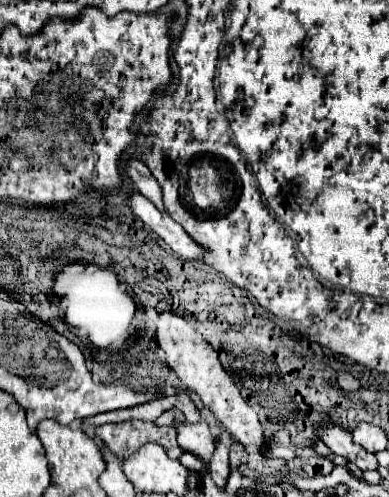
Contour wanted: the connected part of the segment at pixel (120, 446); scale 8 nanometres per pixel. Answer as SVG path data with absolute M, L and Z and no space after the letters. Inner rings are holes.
M122 421L122 423L110 423L94 429L94 439L98 443L104 443L120 463L124 463L124 457L130 457L146 443L158 443L164 447L164 451L178 459L184 449L176 443L176 429L172 425L158 427L156 423L146 421Z

